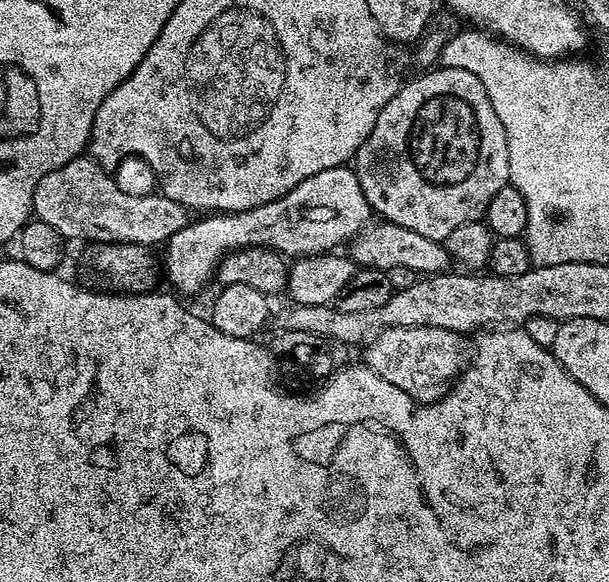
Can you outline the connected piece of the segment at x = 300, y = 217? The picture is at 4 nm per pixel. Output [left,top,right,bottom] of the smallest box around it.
[164,167,370,297]

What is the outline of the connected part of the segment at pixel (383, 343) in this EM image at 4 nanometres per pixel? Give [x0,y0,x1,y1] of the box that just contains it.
[363,326,466,404]

